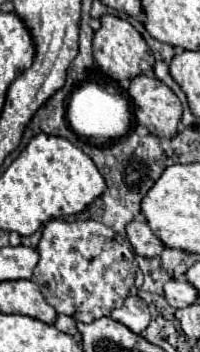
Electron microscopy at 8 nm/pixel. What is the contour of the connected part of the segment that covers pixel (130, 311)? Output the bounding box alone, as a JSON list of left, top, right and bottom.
[111,297,149,333]

